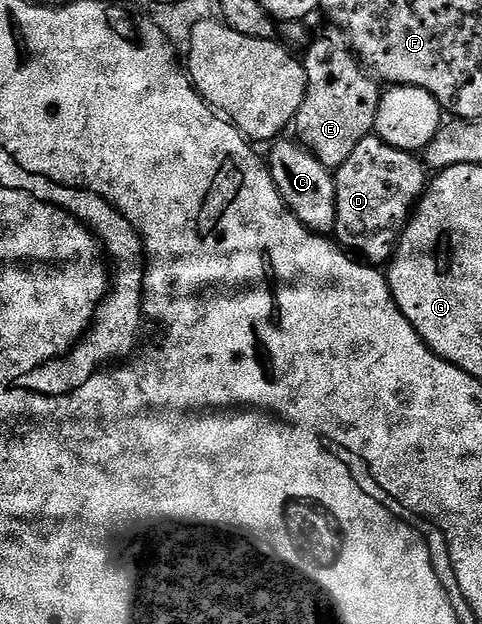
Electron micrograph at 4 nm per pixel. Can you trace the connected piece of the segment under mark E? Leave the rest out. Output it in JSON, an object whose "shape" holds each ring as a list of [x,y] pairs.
{"shape":[[[330,26],[327,29],[323,36],[309,41],[310,49],[304,55],[306,97],[294,119],[292,132],[295,132],[293,135],[297,143],[303,144],[322,165],[337,170],[341,164],[348,162],[352,150],[356,150],[356,146],[360,146],[360,142],[364,142],[364,138],[374,132],[377,107],[380,106],[384,92],[382,88],[378,89],[379,81],[363,68],[349,40],[335,27]]]}

